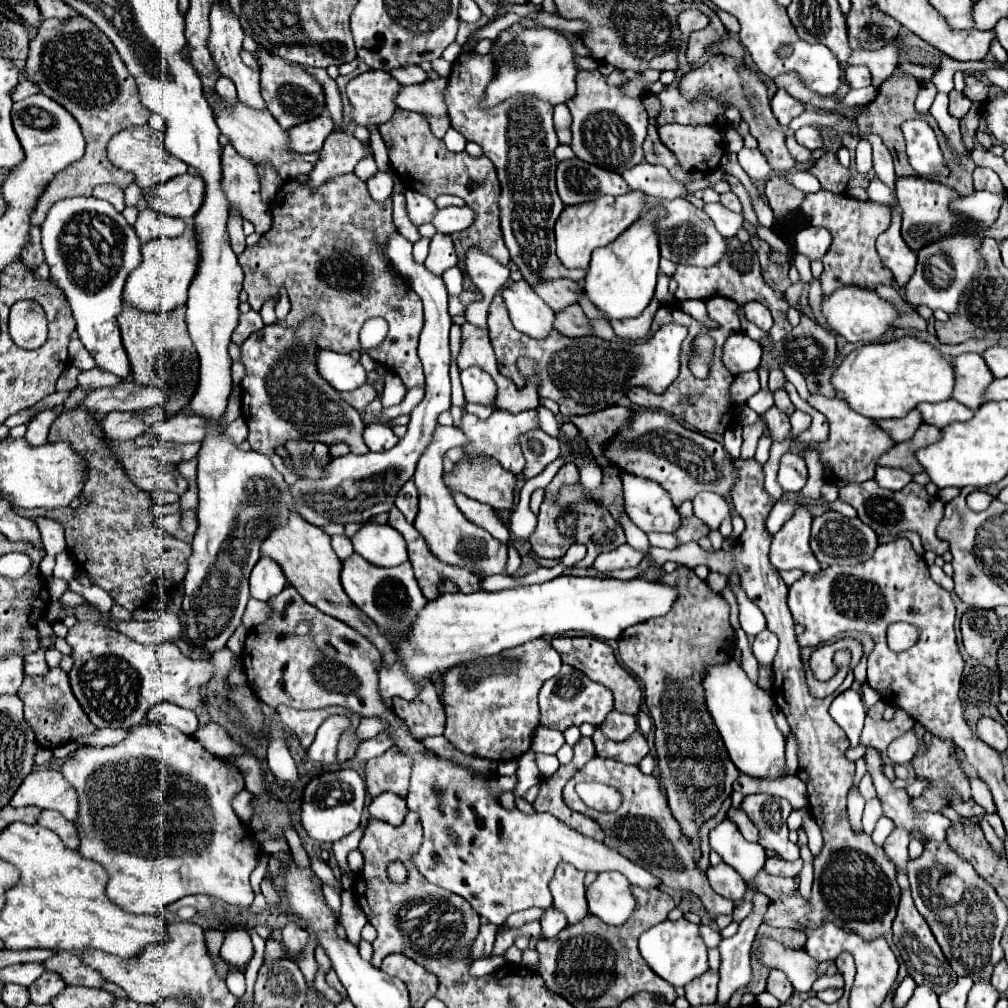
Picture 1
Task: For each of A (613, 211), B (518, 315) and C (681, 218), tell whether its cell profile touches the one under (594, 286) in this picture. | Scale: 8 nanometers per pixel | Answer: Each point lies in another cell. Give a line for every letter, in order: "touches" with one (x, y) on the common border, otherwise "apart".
A: touches (611, 242)
B: apart
C: touches (656, 224)

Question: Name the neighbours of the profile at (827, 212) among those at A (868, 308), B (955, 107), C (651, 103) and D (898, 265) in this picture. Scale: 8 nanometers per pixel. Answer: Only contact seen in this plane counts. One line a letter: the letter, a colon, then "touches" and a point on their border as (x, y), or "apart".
A: touches (848, 286)
B: apart
C: apart
D: touches (877, 251)

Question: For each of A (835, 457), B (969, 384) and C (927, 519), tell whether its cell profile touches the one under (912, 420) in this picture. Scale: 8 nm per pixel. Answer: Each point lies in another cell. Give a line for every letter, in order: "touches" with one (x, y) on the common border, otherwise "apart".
A: touches (885, 431)
B: apart
C: apart

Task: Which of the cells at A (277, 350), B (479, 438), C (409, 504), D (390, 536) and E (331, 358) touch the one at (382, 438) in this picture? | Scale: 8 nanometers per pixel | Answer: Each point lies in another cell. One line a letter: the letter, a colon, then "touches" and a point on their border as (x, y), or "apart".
A: touches (364, 440)
B: apart
C: apart
D: apart
E: apart

